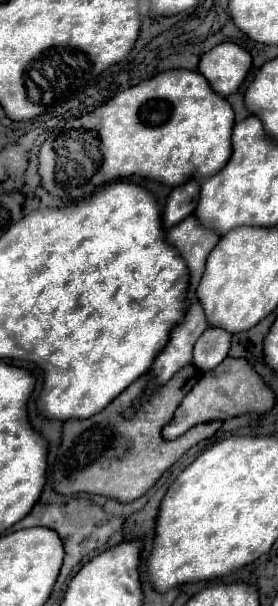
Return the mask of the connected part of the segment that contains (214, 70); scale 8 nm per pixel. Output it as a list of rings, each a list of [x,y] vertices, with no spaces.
[[[225,42],[223,46],[215,46],[213,50],[201,56],[197,72],[207,78],[213,92],[227,98],[241,86],[249,68],[251,68],[249,52],[245,52],[237,44]]]

